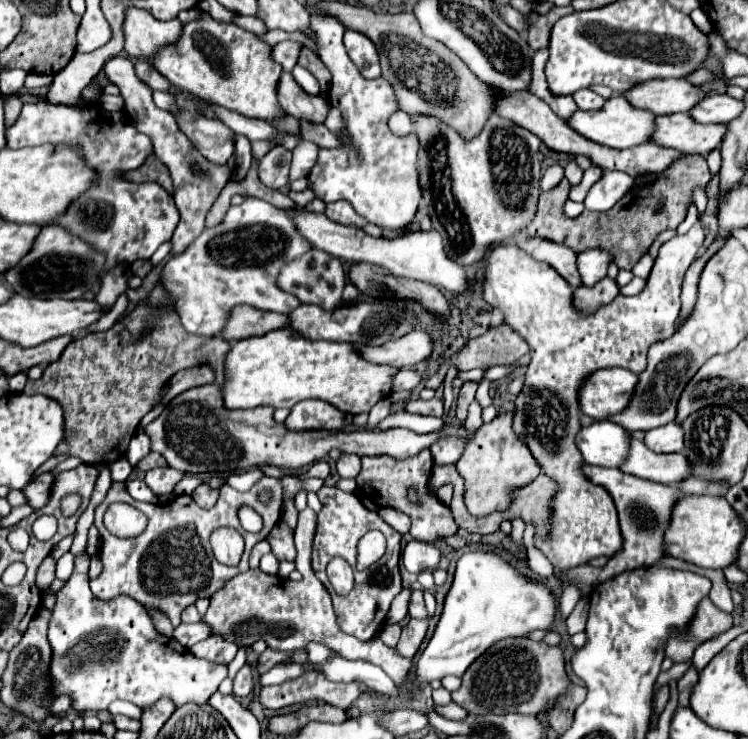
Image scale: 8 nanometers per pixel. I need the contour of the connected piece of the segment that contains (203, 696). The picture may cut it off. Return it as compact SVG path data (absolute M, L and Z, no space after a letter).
M78 556L74 574L66 582L66 586L58 592L58 600L52 610L52 620L48 628L48 640L54 650L50 674L56 694L70 694L74 700L72 708L78 712L106 710L108 704L114 700L126 700L140 708L146 708L164 696L170 698L176 706L184 706L190 702L206 704L208 698L218 690L220 682L226 678L226 666L196 658L178 640L156 632L144 606L134 598L130 596L116 596L112 600L94 598L88 586L88 566L84 564L88 564L88 558Z

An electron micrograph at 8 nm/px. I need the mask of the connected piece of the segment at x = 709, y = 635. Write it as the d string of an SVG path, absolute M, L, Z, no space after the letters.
M702 598L690 626L686 626L684 632L678 632L678 630L670 632L670 638L666 640L666 646L664 646L664 654L672 662L690 662L694 656L694 650L700 644L720 636L730 628L732 628L732 616L716 608L710 602L710 598Z

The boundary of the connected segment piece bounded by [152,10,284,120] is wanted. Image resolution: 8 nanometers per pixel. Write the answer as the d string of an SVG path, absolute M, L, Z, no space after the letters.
M200 10L200 18L184 26L182 38L174 42L174 46L162 46L162 50L154 54L152 64L174 88L182 92L190 92L196 98L244 116L272 120L282 116L284 110L276 100L276 84L282 66L270 60L270 50L272 46L260 36L234 22L218 22L208 12Z

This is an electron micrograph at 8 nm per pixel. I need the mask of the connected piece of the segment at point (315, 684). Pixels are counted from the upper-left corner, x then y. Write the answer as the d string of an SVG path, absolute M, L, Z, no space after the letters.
M306 672L304 676L278 686L264 686L260 692L260 702L272 710L310 702L328 702L332 706L348 710L360 696L362 690L356 682L330 682L318 672Z

